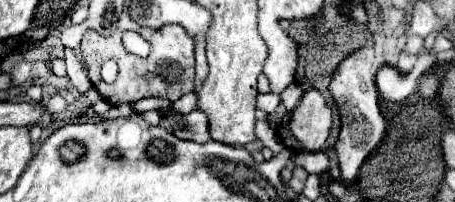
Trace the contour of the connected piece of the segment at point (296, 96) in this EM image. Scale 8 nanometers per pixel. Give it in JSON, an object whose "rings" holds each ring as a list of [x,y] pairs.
{"rings":[[[291,84],[291,86],[287,86],[287,88],[281,92],[281,102],[283,102],[285,108],[291,112],[291,110],[299,104],[301,96],[303,96],[303,88],[301,88],[299,84]]]}

